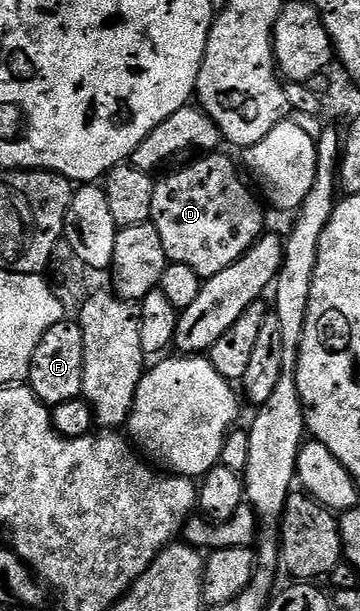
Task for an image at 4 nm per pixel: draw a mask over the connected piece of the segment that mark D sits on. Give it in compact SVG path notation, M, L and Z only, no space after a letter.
M202 155L193 163L162 175L153 185L151 222L155 230L159 230L159 238L163 238L166 261L191 266L191 270L195 270L195 274L203 278L227 270L227 266L231 266L240 256L244 256L266 231L265 212L261 209L262 201L260 199L257 201L252 190L241 181L242 169L240 167L237 169L233 165L231 157L221 155Z

